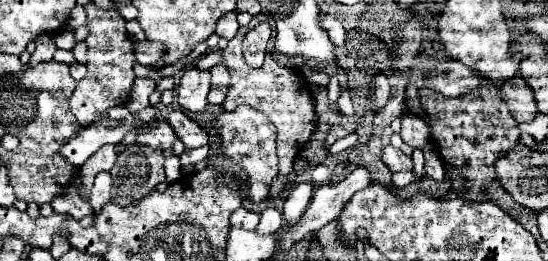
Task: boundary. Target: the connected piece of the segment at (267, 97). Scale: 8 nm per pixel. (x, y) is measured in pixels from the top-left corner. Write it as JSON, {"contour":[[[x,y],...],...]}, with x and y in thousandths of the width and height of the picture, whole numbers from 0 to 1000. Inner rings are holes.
{"contour":[[[436,107],[432,130],[423,146],[409,192],[372,211],[359,241],[359,261],[381,268],[394,245],[407,245],[414,257],[422,307],[414,372],[407,387],[411,425],[425,425],[440,402],[458,402],[462,418],[476,425],[502,487],[505,487],[505,602],[509,602],[509,670],[531,663],[535,609],[546,594],[546,571],[564,540],[578,448],[571,410],[568,349],[557,333],[553,303],[527,257],[509,249],[505,234],[484,234],[476,264],[458,264],[449,245],[442,199],[442,161],[453,111]],[[447,119],[447,126],[443,126]]]}

